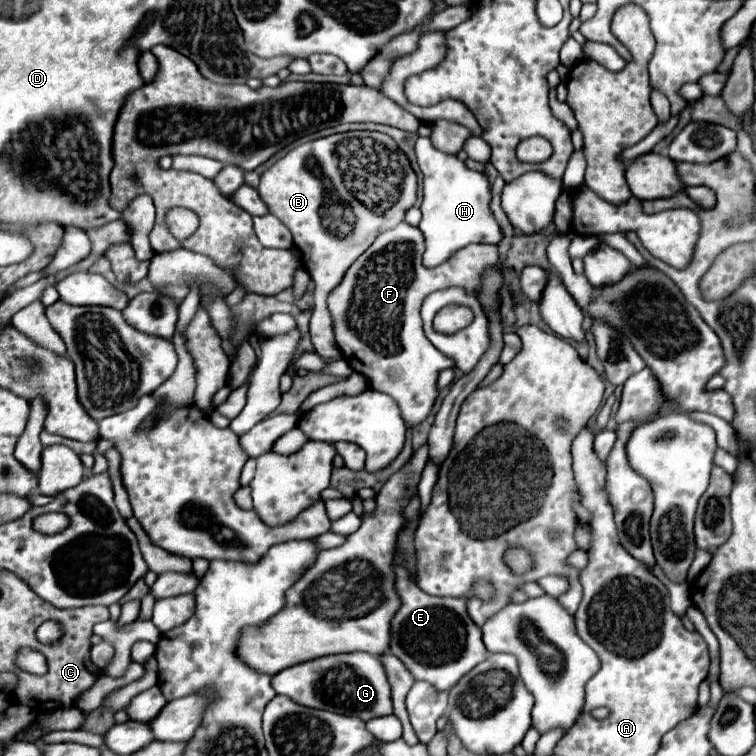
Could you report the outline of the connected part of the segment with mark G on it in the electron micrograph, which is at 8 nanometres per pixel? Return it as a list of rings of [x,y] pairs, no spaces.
[[[368,652],[332,654],[332,656],[322,656],[322,658],[314,658],[314,660],[290,666],[272,676],[272,688],[276,690],[276,694],[288,696],[302,706],[322,708],[336,714],[358,716],[364,722],[368,722],[374,716],[386,716],[394,712],[384,668],[380,666],[380,660]]]

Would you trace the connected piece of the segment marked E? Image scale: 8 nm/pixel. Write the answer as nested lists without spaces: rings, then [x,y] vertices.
[[[392,560],[394,570],[394,586],[400,598],[400,608],[390,622],[392,638],[390,652],[404,662],[414,680],[424,680],[432,684],[436,690],[450,690],[464,674],[468,674],[474,666],[488,658],[488,650],[482,644],[482,630],[472,622],[466,610],[466,596],[462,598],[446,598],[446,596],[430,596],[418,588],[412,580],[408,568],[400,560]]]

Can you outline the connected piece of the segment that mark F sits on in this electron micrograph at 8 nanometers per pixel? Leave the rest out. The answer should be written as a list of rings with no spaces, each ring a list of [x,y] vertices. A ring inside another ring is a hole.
[[[400,222],[374,240],[374,244],[348,268],[340,286],[328,296],[336,342],[344,360],[356,372],[364,374],[374,390],[396,400],[408,426],[416,426],[428,416],[438,394],[438,372],[454,366],[454,362],[438,352],[424,336],[420,318],[424,296],[450,286],[462,286],[468,294],[476,294],[484,268],[500,268],[498,250],[488,244],[468,244],[436,268],[426,268],[422,264],[424,250],[426,242],[420,228]]]

